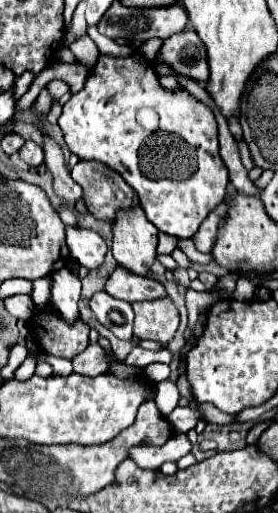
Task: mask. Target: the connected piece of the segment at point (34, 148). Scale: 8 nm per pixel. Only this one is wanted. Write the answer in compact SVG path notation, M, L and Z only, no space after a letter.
M26 141L24 147L20 149L20 157L30 165L30 167L40 167L44 163L44 151L38 143Z

